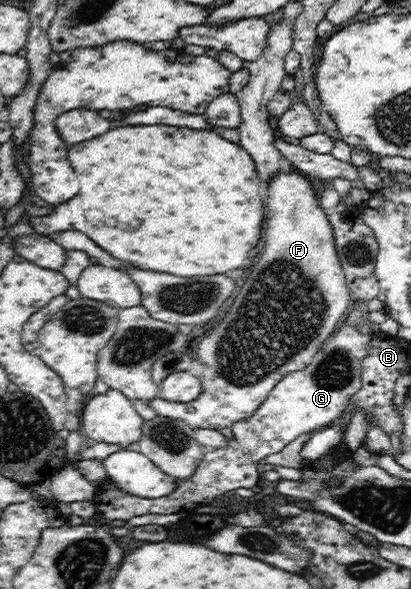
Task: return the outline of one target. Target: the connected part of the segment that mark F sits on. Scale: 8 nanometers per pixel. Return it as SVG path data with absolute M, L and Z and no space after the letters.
M288 168L270 179L266 193L269 197L265 199L269 213L263 227L263 253L251 267L241 293L235 297L219 327L204 336L205 339L195 339L199 345L197 359L206 367L199 377L202 383L201 395L186 404L159 397L148 400L148 406L155 410L157 416L182 420L191 428L213 430L247 420L283 376L301 371L310 364L309 359L318 353L323 342L337 329L341 317L346 315L345 311L351 307L352 296L335 250L333 228L327 220L327 211L318 203L311 182L303 174Z

